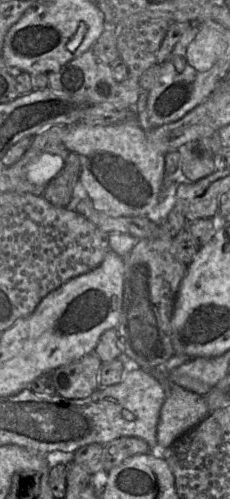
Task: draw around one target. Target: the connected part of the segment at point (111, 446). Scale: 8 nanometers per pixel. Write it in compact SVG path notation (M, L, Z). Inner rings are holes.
M120 437L103 446L102 469L109 472L126 459L151 453L149 445L137 437Z

